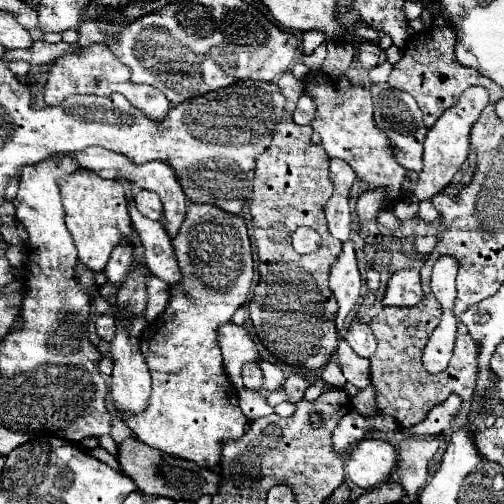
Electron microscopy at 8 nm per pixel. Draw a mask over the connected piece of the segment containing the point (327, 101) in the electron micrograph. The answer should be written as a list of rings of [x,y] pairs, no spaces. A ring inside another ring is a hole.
[[[323,74],[321,84],[307,84],[305,90],[311,94],[315,100],[315,120],[311,122],[311,128],[319,132],[321,136],[321,146],[325,148],[329,158],[341,158],[345,160],[357,180],[365,184],[367,190],[385,190],[385,200],[381,204],[383,210],[393,208],[397,202],[407,200],[407,192],[403,192],[403,180],[407,176],[407,170],[395,160],[393,156],[393,144],[391,140],[375,126],[373,122],[373,102],[371,102],[371,92],[365,86],[355,86],[351,84],[349,88],[339,88],[333,78]],[[341,102],[341,104],[335,104]]]

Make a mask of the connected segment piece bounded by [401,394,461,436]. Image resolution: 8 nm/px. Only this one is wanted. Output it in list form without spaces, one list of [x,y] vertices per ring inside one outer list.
[[[451,394],[443,404],[435,406],[427,418],[423,420],[423,424],[415,424],[411,428],[401,428],[403,434],[407,436],[435,436],[439,432],[449,430],[453,418],[457,416],[457,412],[461,410],[461,398]]]

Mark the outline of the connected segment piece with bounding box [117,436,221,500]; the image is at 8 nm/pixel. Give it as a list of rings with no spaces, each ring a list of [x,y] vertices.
[[[125,438],[123,442],[117,444],[117,462],[119,468],[137,484],[139,492],[143,494],[151,494],[151,496],[167,496],[173,500],[197,500],[203,494],[213,496],[219,488],[219,480],[221,476],[197,466],[195,462],[183,460],[183,458],[175,458],[171,454],[165,452],[157,452],[155,448],[143,444],[137,438]]]

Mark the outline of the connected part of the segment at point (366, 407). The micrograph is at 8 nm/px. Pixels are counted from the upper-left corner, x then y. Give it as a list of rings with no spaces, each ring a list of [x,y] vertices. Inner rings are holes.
[[[371,386],[365,388],[365,390],[361,390],[361,392],[355,396],[355,400],[351,400],[351,404],[353,404],[353,408],[355,408],[361,416],[371,416],[371,414],[377,412],[375,392],[373,392]]]

